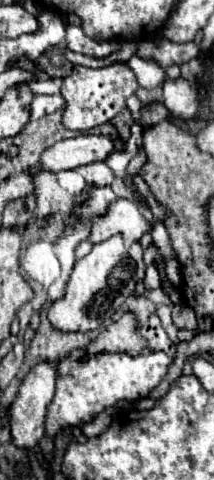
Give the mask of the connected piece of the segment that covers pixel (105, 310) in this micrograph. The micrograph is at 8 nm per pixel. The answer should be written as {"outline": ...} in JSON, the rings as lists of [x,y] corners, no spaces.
{"outline":[[[120,234],[94,244],[88,256],[76,260],[70,274],[72,282],[68,284],[68,294],[52,304],[48,312],[52,326],[64,332],[88,332],[96,330],[100,324],[106,324],[124,304],[124,300],[134,292],[134,284],[144,278],[142,254],[144,250],[140,242],[126,246]]]}

